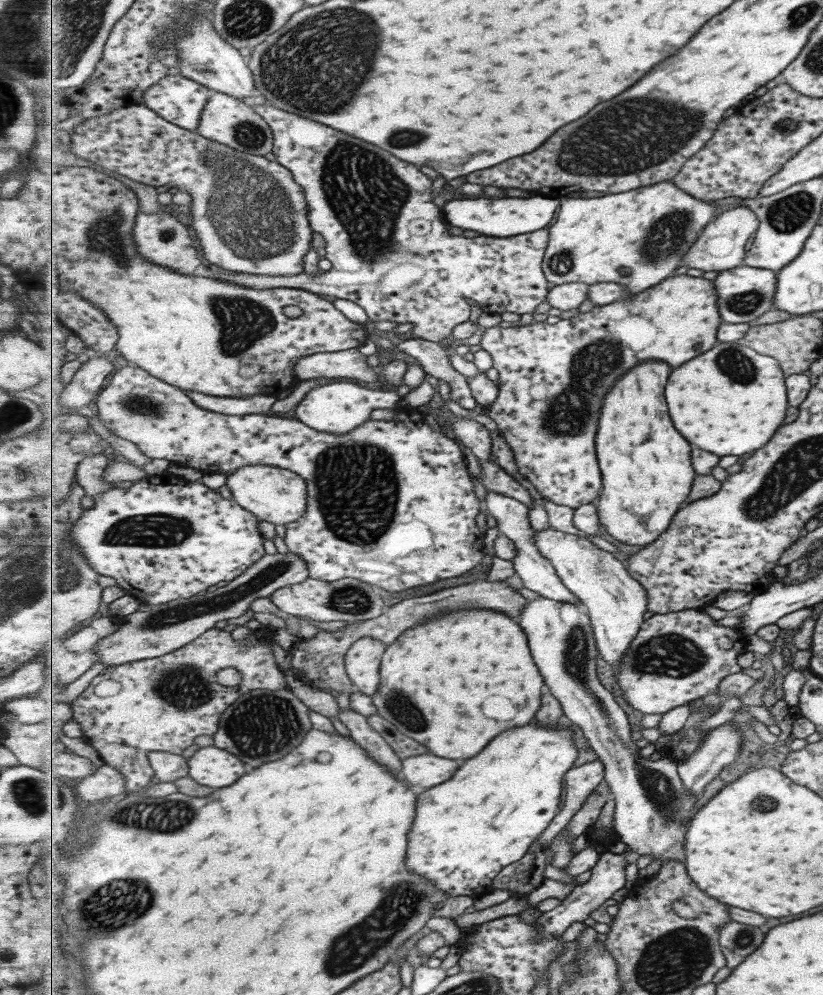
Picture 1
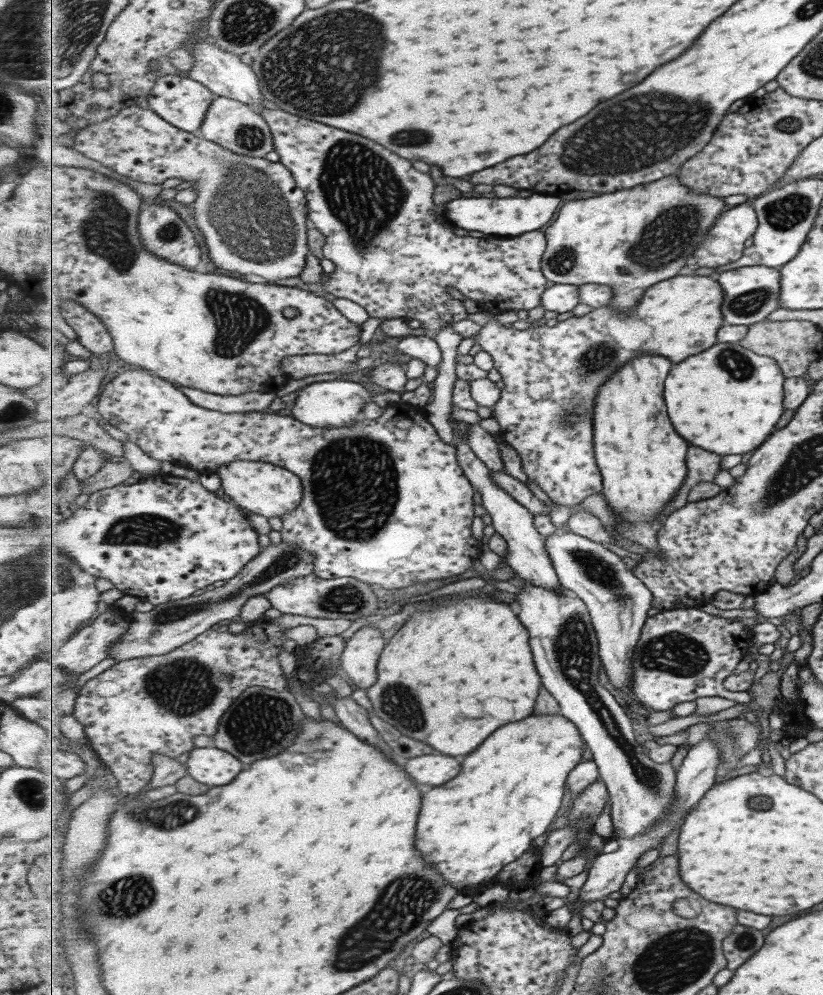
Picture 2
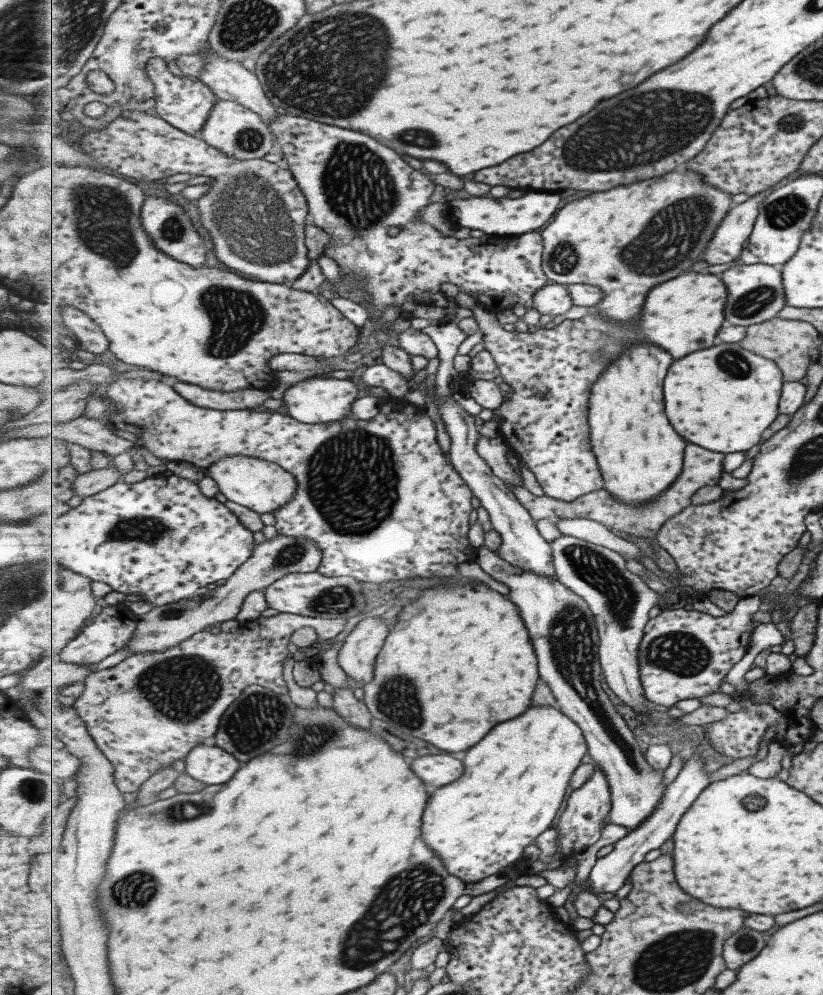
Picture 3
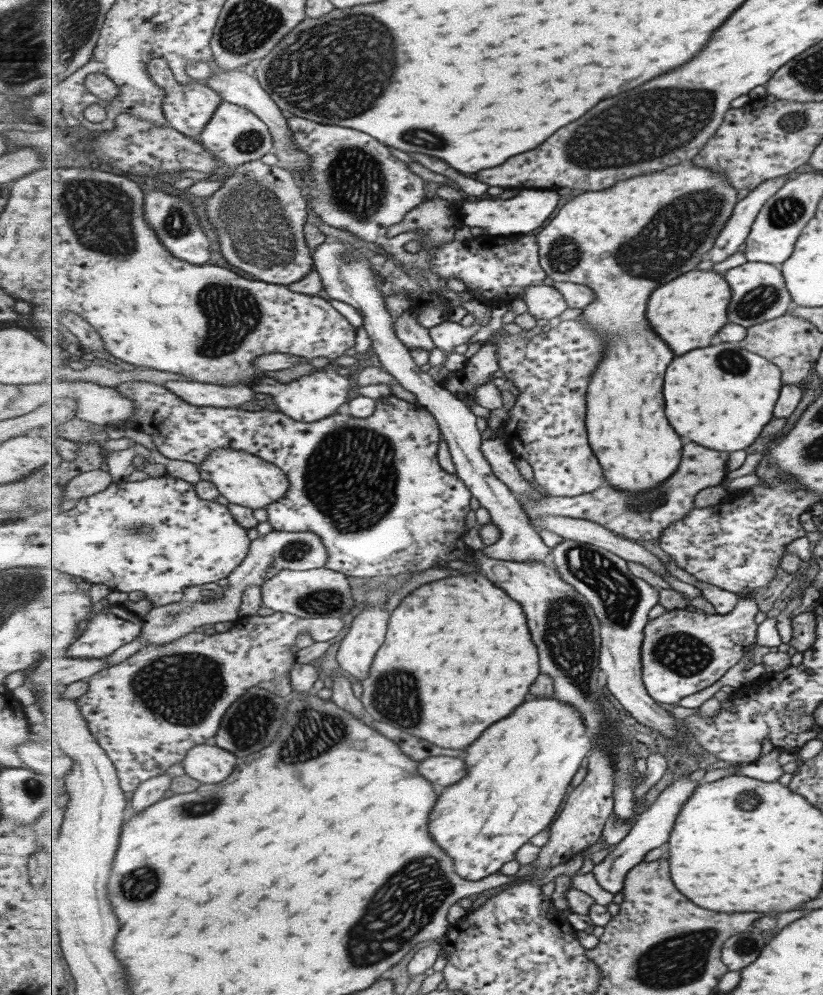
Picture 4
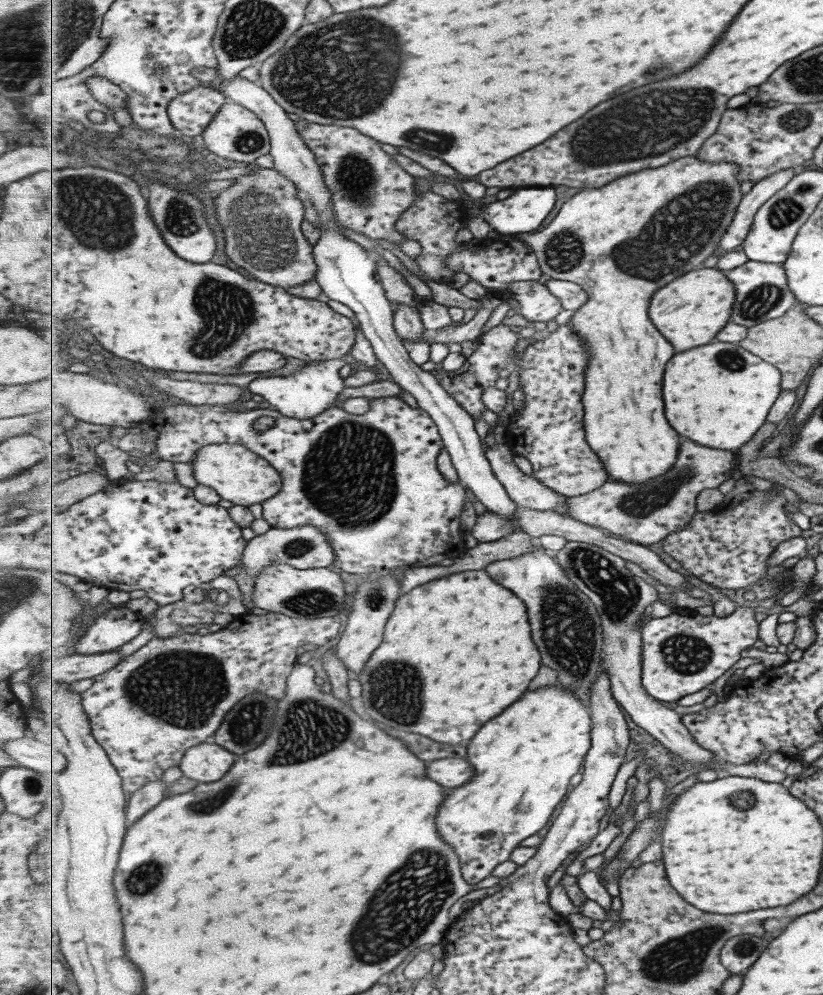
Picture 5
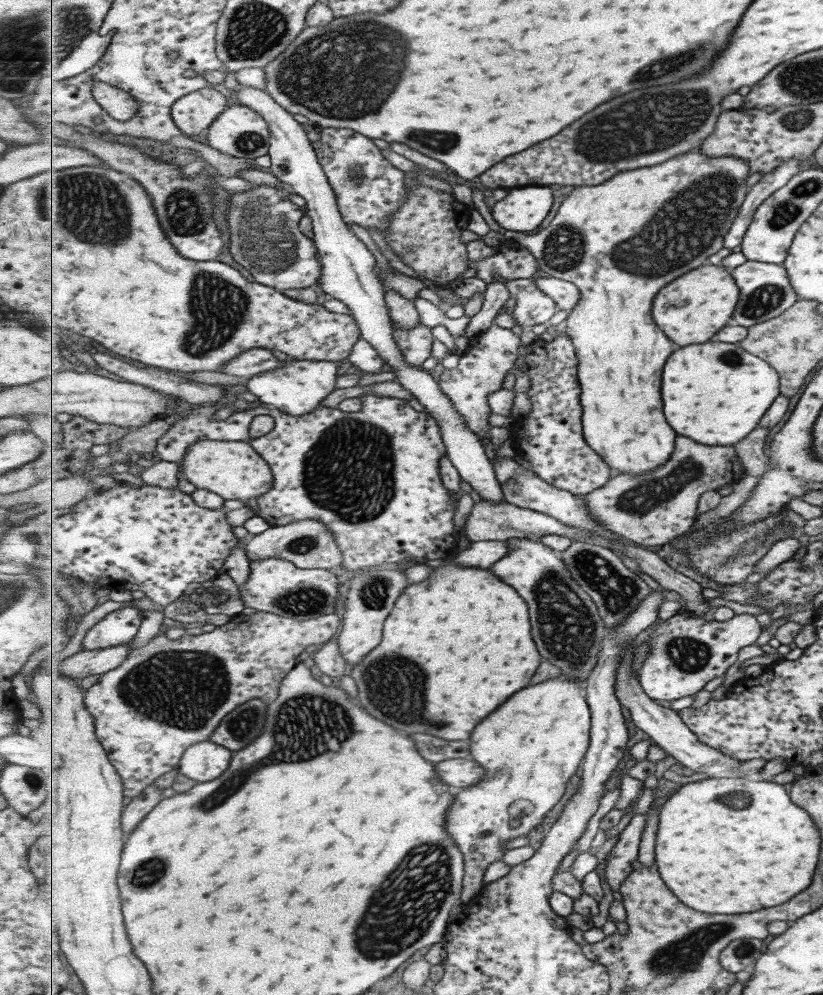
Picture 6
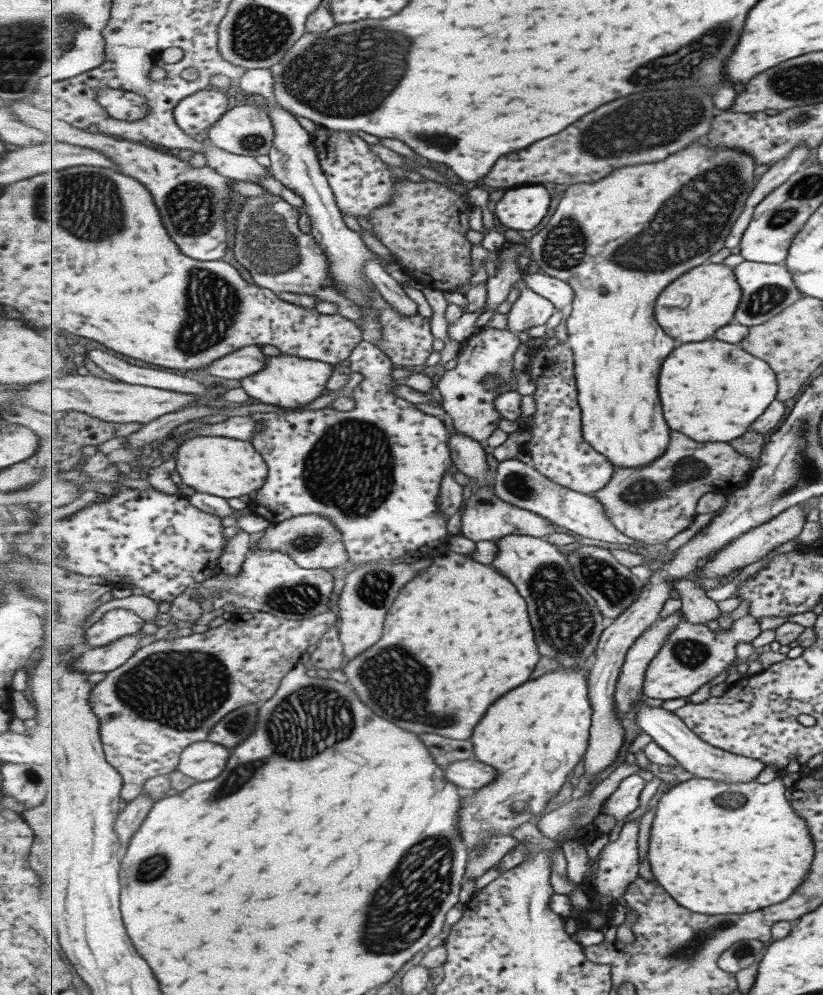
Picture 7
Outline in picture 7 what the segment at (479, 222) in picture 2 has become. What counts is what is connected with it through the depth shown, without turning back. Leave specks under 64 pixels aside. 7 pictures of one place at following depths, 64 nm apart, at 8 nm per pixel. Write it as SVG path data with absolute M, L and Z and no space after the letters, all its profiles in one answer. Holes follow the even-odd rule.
M523 186L505 192L503 200L497 204L498 223L509 229L533 230L547 216L547 206L551 204L551 194L545 186Z

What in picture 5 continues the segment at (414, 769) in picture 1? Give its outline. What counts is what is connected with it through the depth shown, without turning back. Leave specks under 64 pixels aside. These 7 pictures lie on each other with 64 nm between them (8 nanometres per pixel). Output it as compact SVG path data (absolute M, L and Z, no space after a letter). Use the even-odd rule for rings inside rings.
M443 758L428 762L428 775L430 783L457 788L471 782L476 770L467 758Z

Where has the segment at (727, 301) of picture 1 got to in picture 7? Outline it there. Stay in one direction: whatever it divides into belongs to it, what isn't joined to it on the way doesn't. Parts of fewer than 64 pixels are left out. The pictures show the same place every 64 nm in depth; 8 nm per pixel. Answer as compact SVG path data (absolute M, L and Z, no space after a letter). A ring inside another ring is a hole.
M744 260L734 269L736 278L744 289L743 298L745 300L740 302L741 308L737 310L737 320L733 320L733 324L745 324L748 327L757 326L762 322L771 320L804 297L786 264L767 264Z

